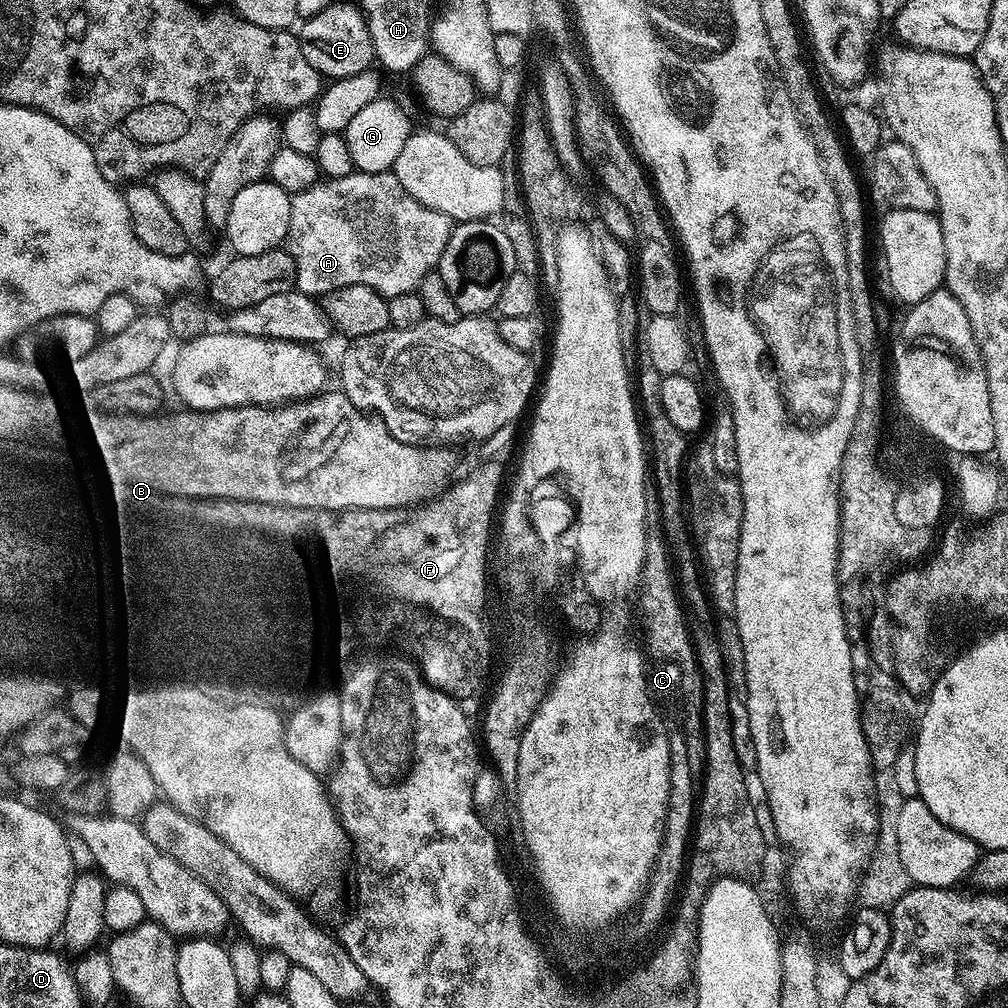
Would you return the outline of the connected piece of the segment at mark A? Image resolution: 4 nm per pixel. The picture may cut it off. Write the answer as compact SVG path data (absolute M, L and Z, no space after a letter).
M332 182L332 188L319 188L317 183L313 184L305 192L300 192L292 196L290 202L290 226L294 230L294 240L296 236L296 248L291 249L292 256L296 260L296 278L294 281L295 287L301 292L309 294L317 294L316 292L327 293L334 288L342 286L354 286L352 280L360 280L360 236L356 236L356 228L348 228L348 220L344 220L344 216L340 216L340 204L344 204L344 200L340 200L340 192L336 192L336 184Z

